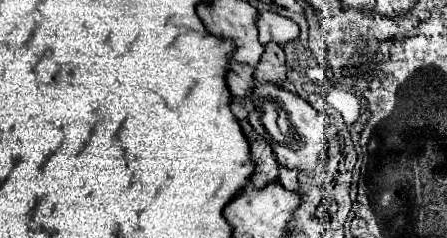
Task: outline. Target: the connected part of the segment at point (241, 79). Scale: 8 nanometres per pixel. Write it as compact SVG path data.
M239 63L239 71L229 67L225 77L227 77L227 85L233 97L243 97L253 87L253 67L247 63Z

